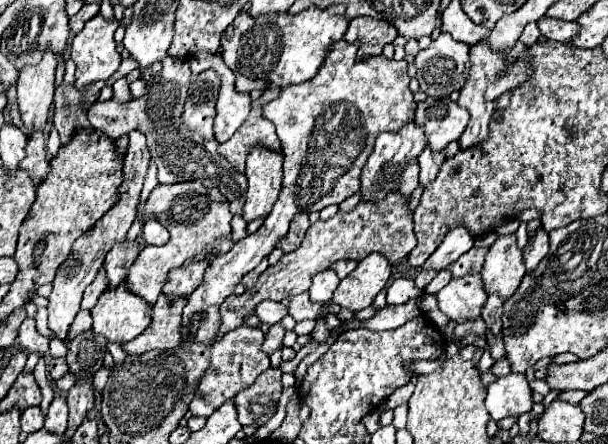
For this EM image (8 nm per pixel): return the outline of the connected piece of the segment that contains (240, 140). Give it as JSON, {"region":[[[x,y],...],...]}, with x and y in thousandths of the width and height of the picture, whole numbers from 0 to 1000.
{"region":[[[441,198],[424,225],[414,230],[414,248],[411,248],[411,261],[405,266],[405,275],[385,297],[385,306],[362,324],[359,342],[391,383],[391,387],[401,387],[401,360],[405,360],[405,347],[411,342],[411,333],[418,329],[434,329],[441,338],[454,338],[457,347],[464,342],[464,324],[457,320],[457,306],[451,297],[451,279],[434,266],[431,257],[431,243],[434,243],[434,230],[441,225],[451,225],[464,212],[464,198]]]}

